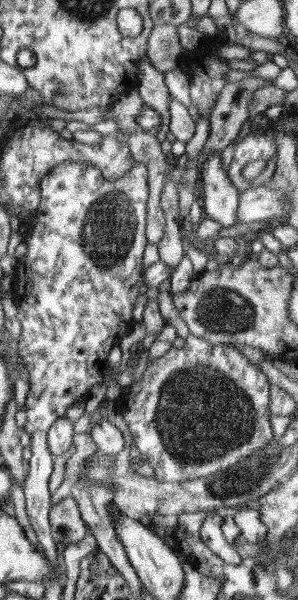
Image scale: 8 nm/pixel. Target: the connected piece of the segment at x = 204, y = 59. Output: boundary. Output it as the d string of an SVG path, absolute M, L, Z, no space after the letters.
M218 31L213 36L205 36L204 45L181 54L178 59L179 67L189 78L191 102L197 104L201 117L211 118L215 100L227 84L223 75L231 70L225 66L229 60L219 54L226 43L225 34Z

